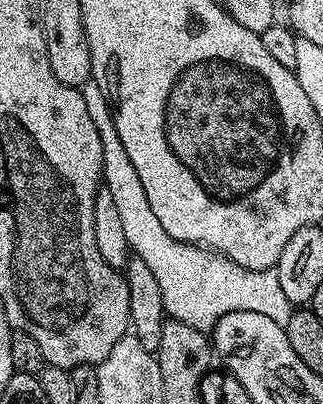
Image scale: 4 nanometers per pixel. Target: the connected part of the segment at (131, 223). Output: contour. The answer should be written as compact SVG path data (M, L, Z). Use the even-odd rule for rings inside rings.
M90 81L80 88L80 92L83 101L87 101L87 113L91 113L95 129L99 129L99 141L103 141L103 185L119 208L119 217L123 220L130 252L136 258L147 261L151 273L155 273L155 278L159 280L166 316L191 325L191 329L206 333L212 332L213 326L227 313L236 311L263 313L263 317L271 317L275 325L283 328L287 326L295 305L287 301L287 296L279 285L276 270L243 269L243 265L235 265L235 261L231 261L226 255L219 255L215 251L198 247L196 243L184 243L171 237L171 233L167 233L167 229L159 225L159 217L151 213L147 193L143 193L143 185L139 185L139 173L135 173L135 165L131 165L131 157L127 157L123 141L119 141L113 109L105 100L103 89Z

